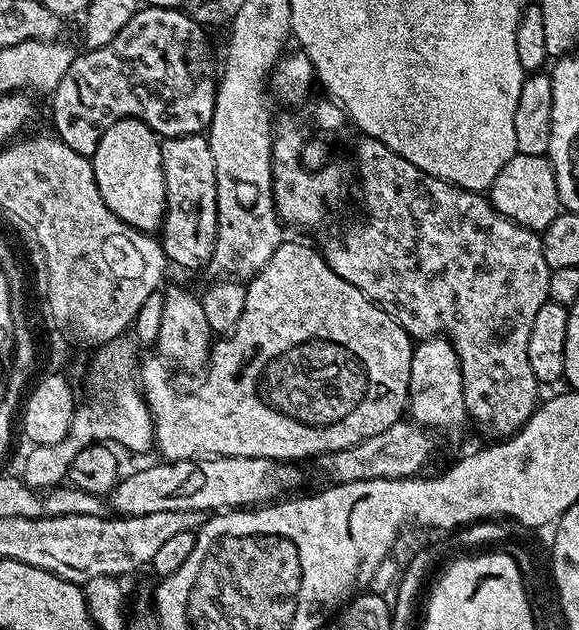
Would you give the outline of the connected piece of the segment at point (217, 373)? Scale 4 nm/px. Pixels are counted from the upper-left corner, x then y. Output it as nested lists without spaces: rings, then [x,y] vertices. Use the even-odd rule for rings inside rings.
[[[282,240],[275,255],[271,255],[271,263],[267,263],[267,267],[263,267],[263,271],[259,271],[248,282],[247,303],[243,303],[243,315],[239,315],[239,323],[232,333],[222,336],[214,344],[209,355],[209,364],[203,373],[205,378],[194,389],[189,389],[186,393],[173,389],[173,381],[169,378],[170,366],[156,356],[140,362],[139,379],[141,375],[141,383],[139,385],[153,417],[156,452],[161,452],[160,456],[167,461],[191,461],[202,455],[212,455],[214,457],[266,457],[272,461],[300,463],[299,461],[304,457],[316,459],[327,453],[355,447],[355,443],[363,443],[365,437],[379,435],[379,431],[387,431],[391,423],[402,420],[409,404],[408,383],[411,380],[411,359],[414,346],[409,333],[403,331],[403,327],[399,327],[399,323],[395,323],[395,319],[391,319],[387,311],[383,311],[371,299],[367,299],[363,291],[339,279],[339,275],[331,271],[331,267],[318,250],[316,253],[311,246],[304,245],[301,241]],[[241,357],[249,357],[242,369]]]

